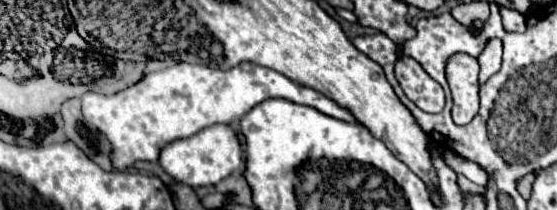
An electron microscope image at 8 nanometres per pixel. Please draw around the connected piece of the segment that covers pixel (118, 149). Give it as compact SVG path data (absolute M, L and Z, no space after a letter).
M243 62L227 72L197 64L175 64L165 70L145 74L143 80L117 94L105 96L87 92L81 100L83 116L97 130L101 130L113 146L113 168L125 170L137 160L155 162L161 148L173 140L193 136L213 124L233 124L267 98L285 98L295 104L317 108L327 116L355 122L355 118L345 108L337 106L321 92L301 86L281 72L251 62Z

